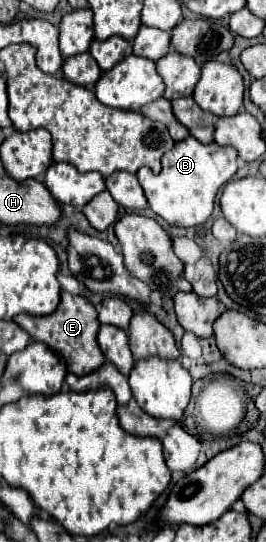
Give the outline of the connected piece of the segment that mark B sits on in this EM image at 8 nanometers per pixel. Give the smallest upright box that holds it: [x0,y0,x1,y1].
[136,135,236,227]

